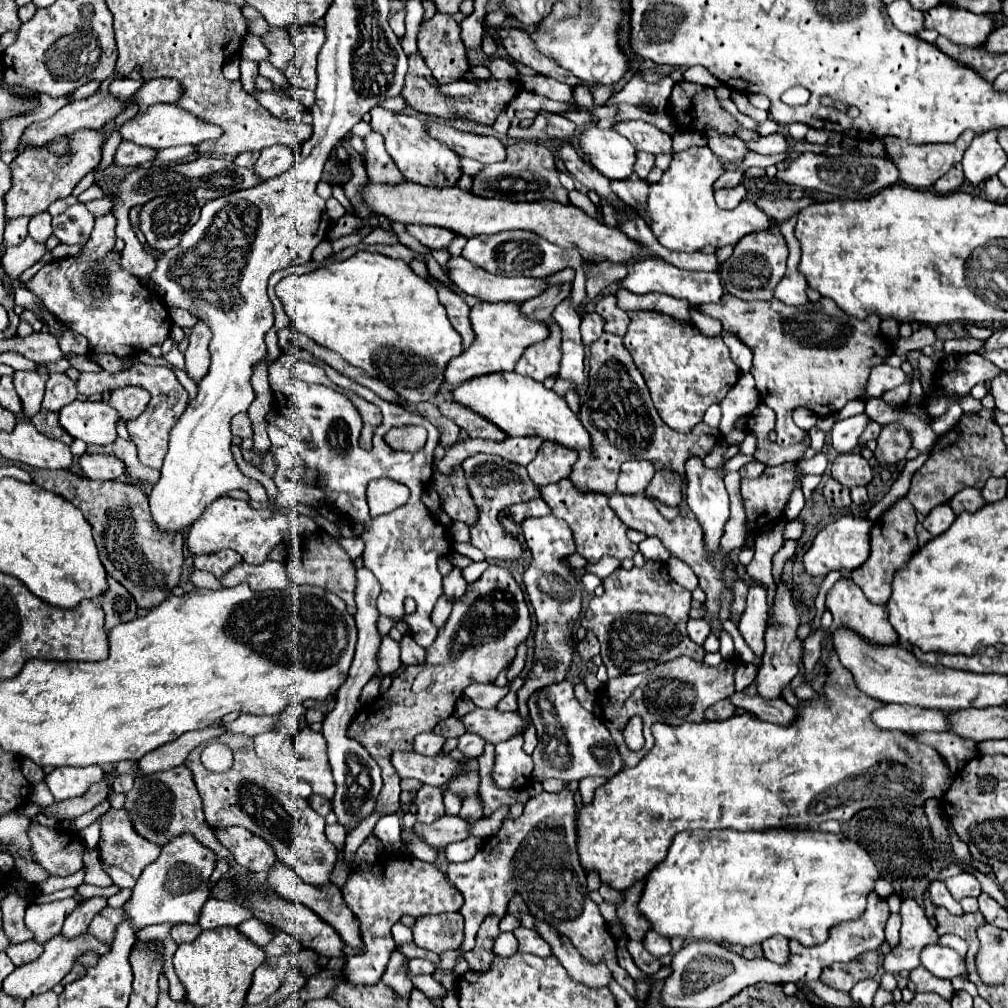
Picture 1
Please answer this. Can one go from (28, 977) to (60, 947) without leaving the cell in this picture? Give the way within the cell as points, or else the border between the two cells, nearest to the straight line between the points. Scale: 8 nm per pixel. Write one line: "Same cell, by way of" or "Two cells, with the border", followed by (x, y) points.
Same cell, by way of (45, 962)

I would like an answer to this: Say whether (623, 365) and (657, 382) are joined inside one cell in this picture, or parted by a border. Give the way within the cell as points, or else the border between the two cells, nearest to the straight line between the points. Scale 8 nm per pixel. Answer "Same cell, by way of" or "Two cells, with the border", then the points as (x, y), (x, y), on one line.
Two cells, with the border (623, 337), (626, 348), (632, 353), (634, 362), (646, 381), (653, 405), (656, 407), (660, 418), (672, 430), (681, 432)

